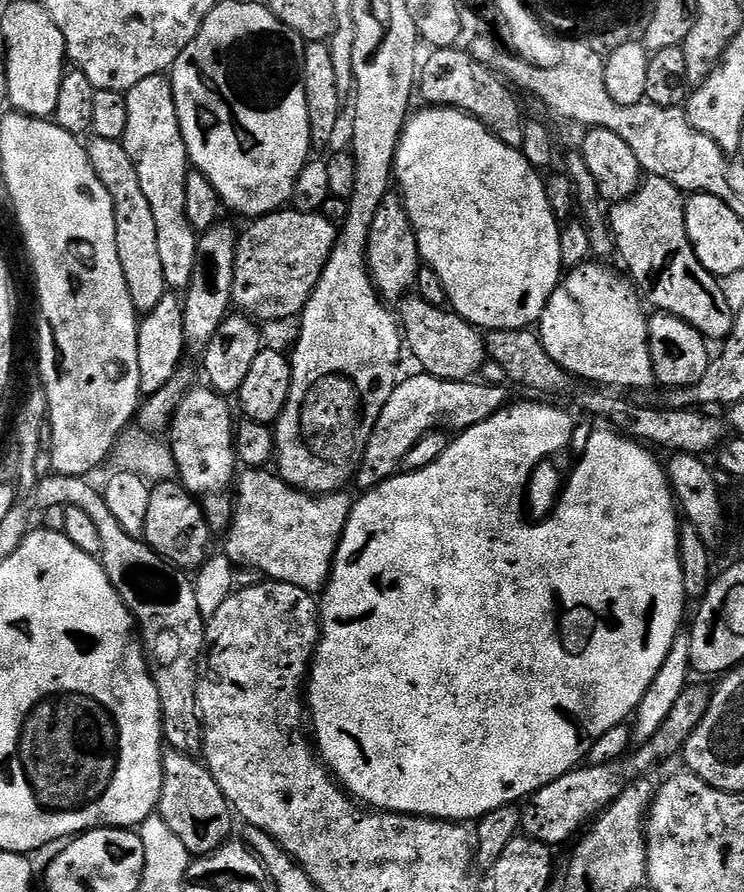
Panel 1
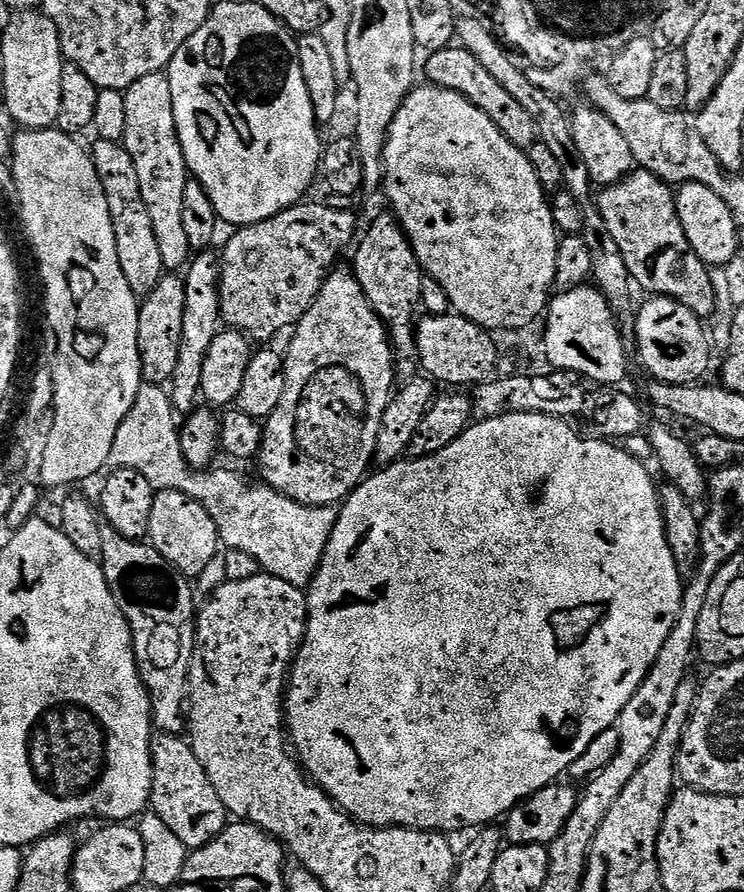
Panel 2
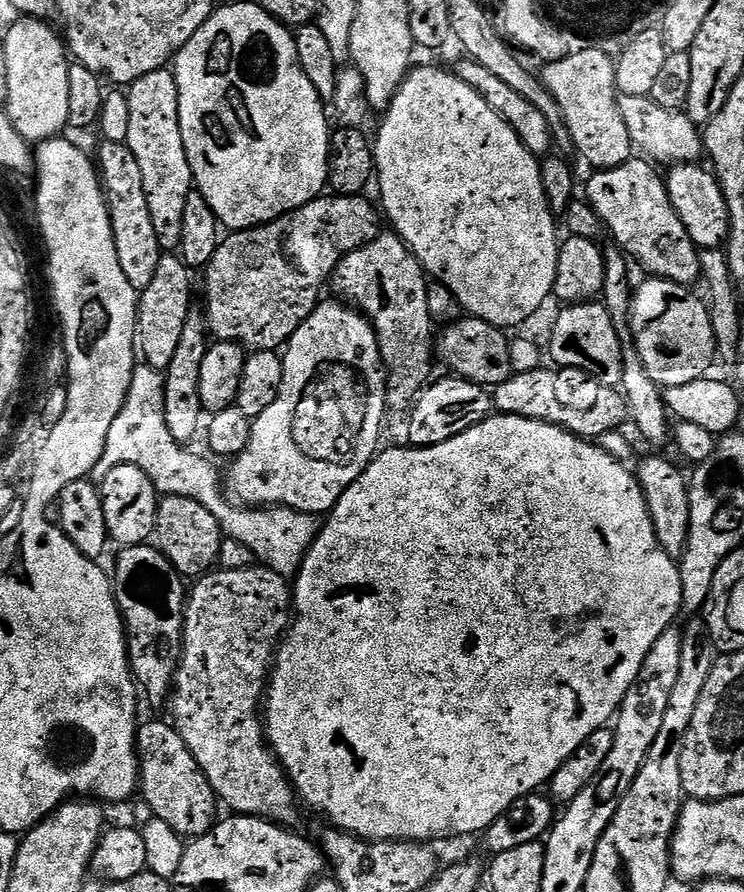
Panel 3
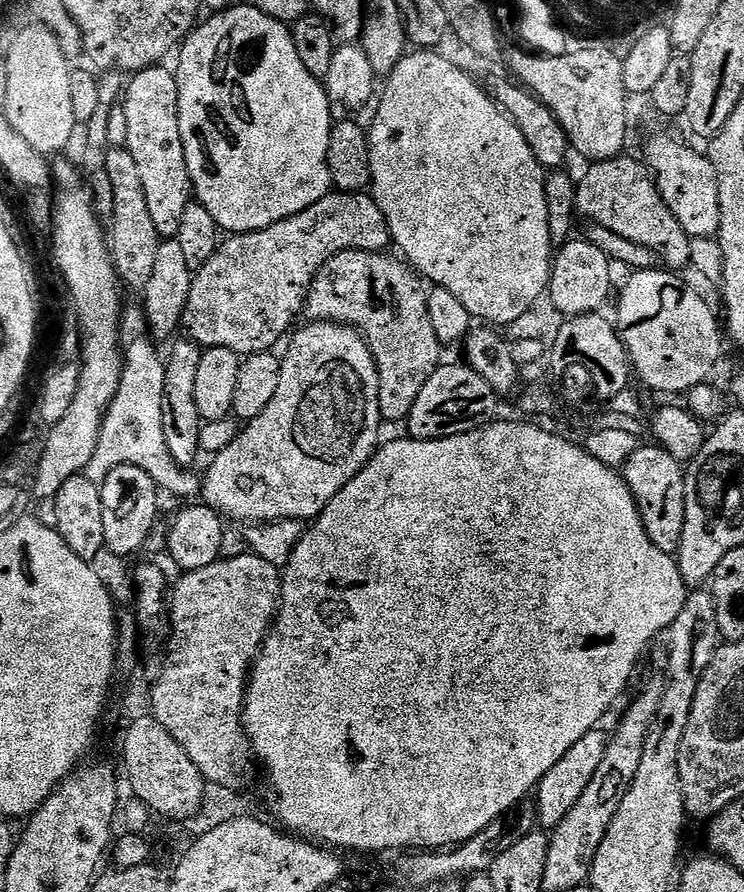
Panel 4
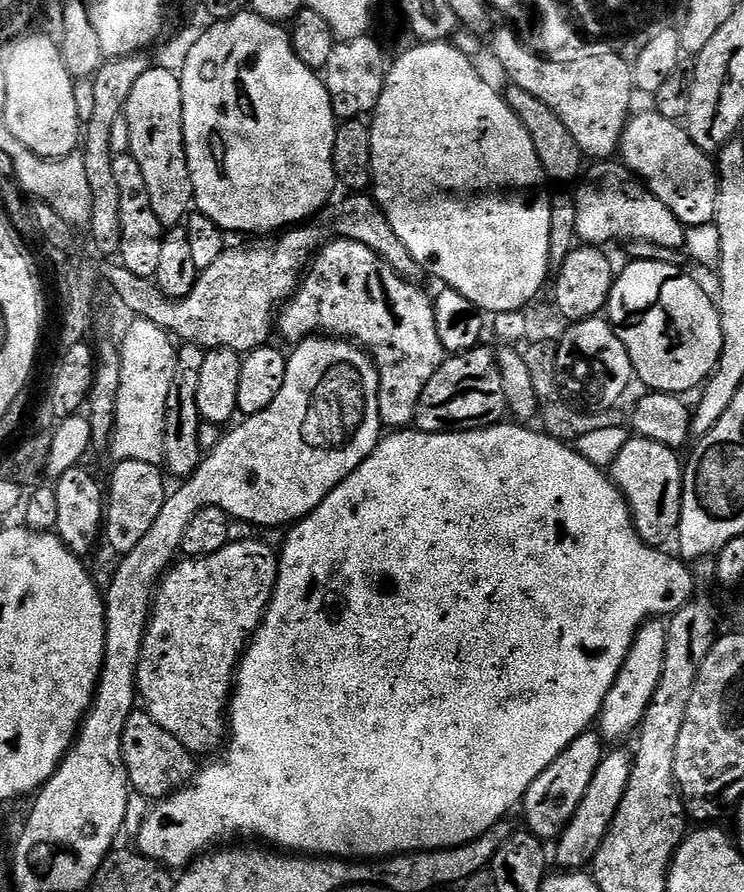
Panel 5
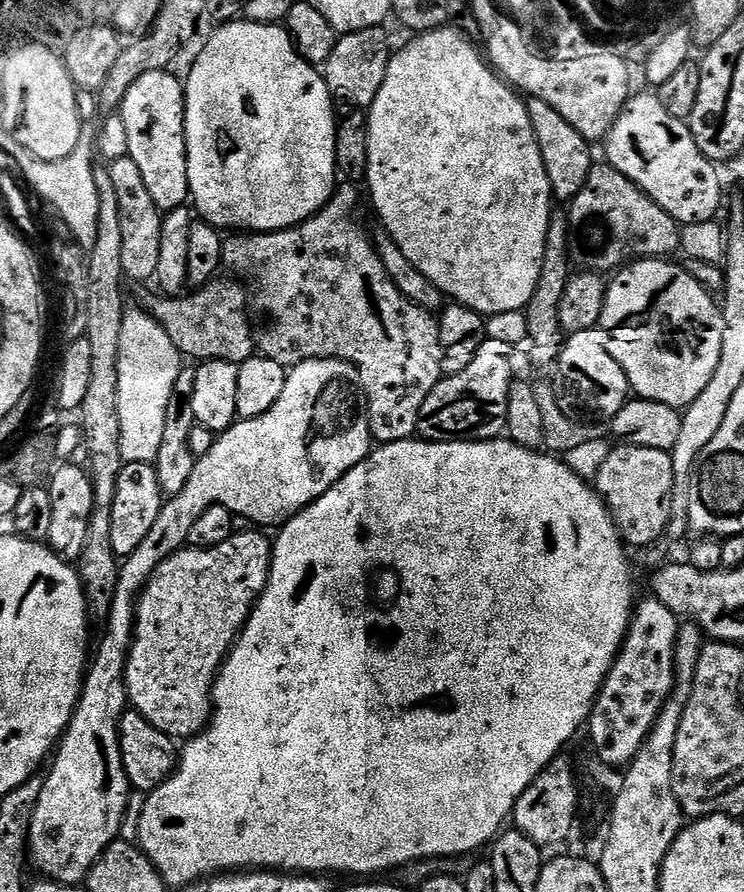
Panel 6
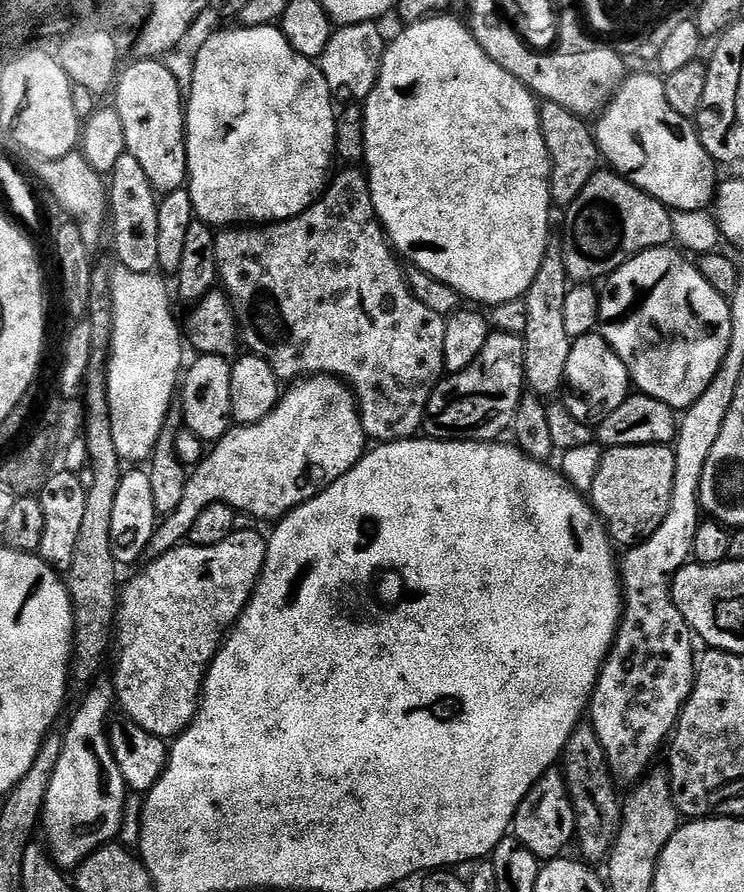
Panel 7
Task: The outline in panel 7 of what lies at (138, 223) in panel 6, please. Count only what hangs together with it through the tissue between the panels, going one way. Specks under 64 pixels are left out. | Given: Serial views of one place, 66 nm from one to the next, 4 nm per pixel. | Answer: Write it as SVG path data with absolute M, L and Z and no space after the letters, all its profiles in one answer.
M127 151L118 158L118 166L110 173L108 184L108 207L110 209L110 229L112 228L112 248L116 251L119 267L135 272L156 272L158 268L158 210L160 200L150 186L150 178L142 171L138 158Z

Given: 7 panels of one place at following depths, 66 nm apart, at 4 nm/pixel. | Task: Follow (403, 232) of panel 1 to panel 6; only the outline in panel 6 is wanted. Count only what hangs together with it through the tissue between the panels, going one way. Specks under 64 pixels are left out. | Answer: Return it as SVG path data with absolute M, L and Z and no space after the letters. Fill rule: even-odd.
M352 182L337 183L334 196L337 201L344 200L344 204L330 202L316 213L316 236L307 240L305 229L300 226L285 228L283 232L232 234L224 241L222 264L225 269L233 268L237 277L249 276L256 280L256 285L250 288L250 319L256 352L278 362L286 370L307 360L344 360L353 364L368 397L368 421L373 441L393 444L417 435L422 402L426 402L430 390L434 390L444 372L444 351L440 345L437 317L400 293L380 261L380 253L370 236L356 224L340 224L340 220L352 220L356 216L360 192L355 187L359 188ZM331 236L336 236L336 241L328 252L328 261L320 260L320 252L327 250Z

